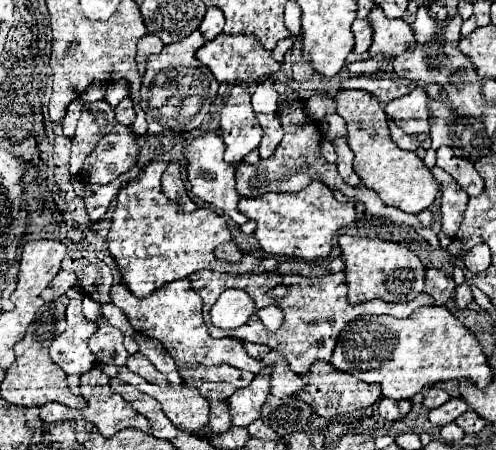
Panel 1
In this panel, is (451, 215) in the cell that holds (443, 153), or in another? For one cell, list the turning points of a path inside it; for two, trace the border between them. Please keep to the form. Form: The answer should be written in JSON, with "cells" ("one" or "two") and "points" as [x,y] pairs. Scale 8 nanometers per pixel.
{"cells":"two","points":[[437,166],[441,167],[444,171],[446,171],[446,173],[449,173],[458,182],[458,185],[469,195],[469,197]]}

